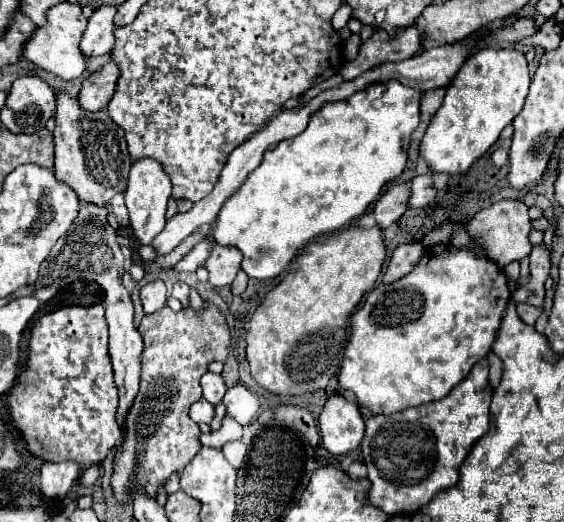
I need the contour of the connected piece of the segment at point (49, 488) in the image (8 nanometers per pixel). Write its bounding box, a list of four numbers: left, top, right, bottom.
[40,462,80,498]

